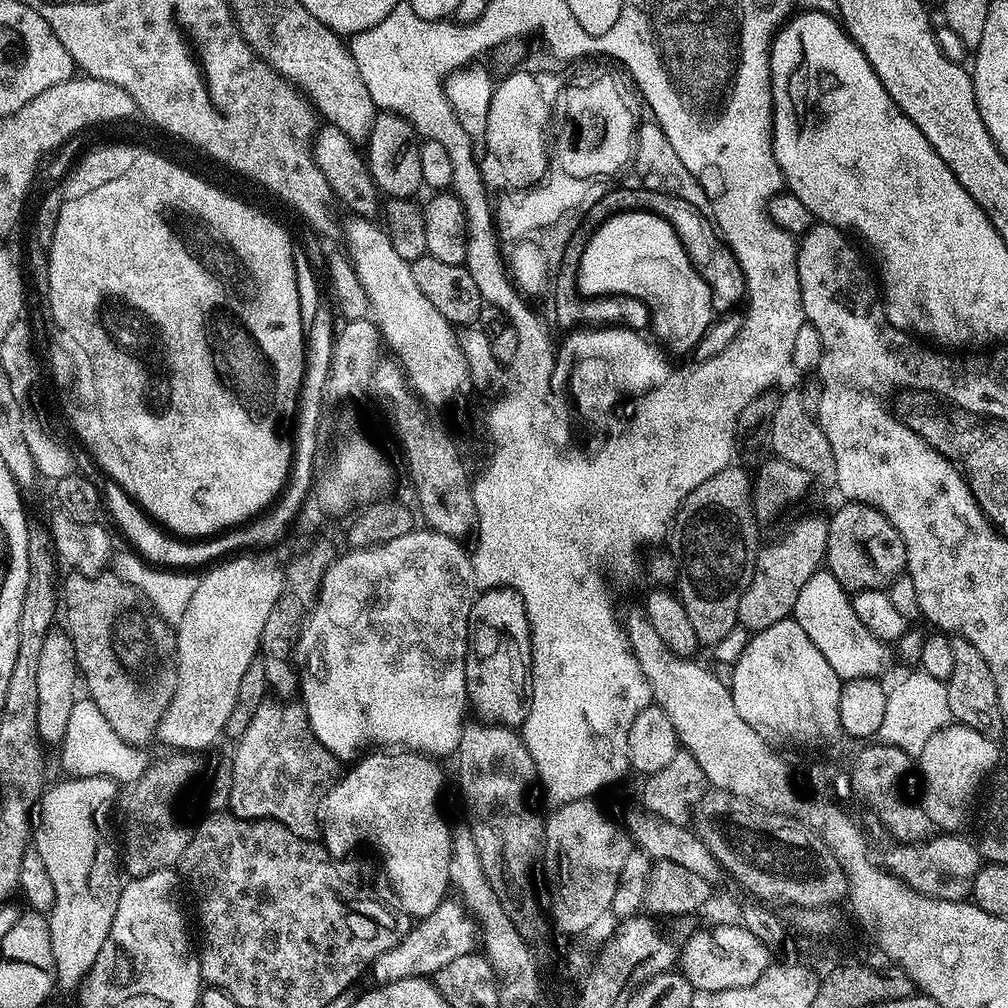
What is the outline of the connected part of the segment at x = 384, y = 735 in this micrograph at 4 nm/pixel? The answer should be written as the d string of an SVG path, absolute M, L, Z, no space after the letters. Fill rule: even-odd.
M424 526L410 534L402 534L402 538L393 538L391 542L376 544L372 548L352 548L348 553L337 555L320 582L320 592L316 596L300 639L296 642L295 655L304 656L302 664L302 711L307 719L308 727L320 745L335 756L337 761L352 762L357 759L360 744L367 740L377 740L380 746L399 746L404 750L423 752L433 758L451 757L462 738L462 730L466 723L464 711L470 708L468 687L466 686L466 658L468 657L468 623L472 603L478 595L478 585L472 569L472 557L469 549L463 548L461 541L454 536L434 532Z

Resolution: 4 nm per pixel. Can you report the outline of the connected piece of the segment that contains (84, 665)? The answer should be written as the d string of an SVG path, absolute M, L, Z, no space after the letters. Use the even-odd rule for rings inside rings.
M74 574L70 578L64 584L68 606L66 636L72 642L83 687L84 684L88 687L87 695L102 710L103 717L110 722L111 729L122 741L136 748L147 749L148 743L158 736L160 723L178 686L179 666L173 625L156 612L143 593L115 574L95 577Z

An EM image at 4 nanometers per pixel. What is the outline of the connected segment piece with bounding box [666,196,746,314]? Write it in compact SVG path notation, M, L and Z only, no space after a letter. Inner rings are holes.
M668 196L666 202L668 202L666 219L670 222L670 226L674 226L674 234L678 234L690 262L696 267L698 274L702 274L706 286L710 286L713 313L720 314L720 312L730 311L739 300L741 303L746 296L744 275L738 258L728 249L728 243L714 227L713 221L706 218L700 208L695 208L688 198ZM696 220L704 220L704 228L700 228L700 240L696 240L696 232L692 232L692 228L696 228ZM684 232L688 232L688 236L692 236L692 240L688 240L688 236L684 236Z

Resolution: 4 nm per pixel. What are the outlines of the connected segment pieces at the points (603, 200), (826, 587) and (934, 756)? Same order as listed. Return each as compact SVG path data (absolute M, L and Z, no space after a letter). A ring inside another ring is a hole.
M620 188L617 192L608 192L586 209L584 220L576 227L574 234L570 234L566 250L562 250L562 262L556 267L550 289L550 296L556 299L556 320L564 330L576 330L581 326L620 326L625 323L624 315L627 312L632 312L630 327L633 332L643 333L651 325L652 311L633 296L585 296L578 286L578 270L582 254L597 228L611 216L617 216L619 212L636 210L640 207L640 196L632 188Z
M821 570L810 574L806 586L802 586L798 593L798 602L794 602L791 619L796 620L802 630L806 630L806 638L810 638L810 642L822 650L822 658L830 662L834 674L838 674L841 681L853 680L862 675L860 664L884 664L888 660L889 645L870 634L870 630L858 622L849 589L843 588L830 571Z
M948 725L944 731L934 734L926 742L926 750L918 757L920 776L924 779L924 800L922 806L933 826L940 830L960 830L968 816L972 795L984 780L984 775L1000 760L997 741L970 730L970 726Z

